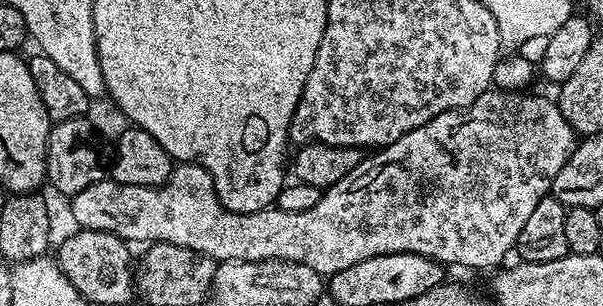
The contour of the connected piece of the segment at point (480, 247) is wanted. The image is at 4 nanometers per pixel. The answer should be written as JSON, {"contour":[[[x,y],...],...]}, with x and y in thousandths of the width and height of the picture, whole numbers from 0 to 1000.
{"contour":[[[816,288],[813,297],[801,304],[788,327],[788,333],[778,350],[771,350],[769,356],[746,356],[745,363],[738,363],[731,376],[725,376],[720,389],[716,389],[711,402],[705,402],[698,415],[692,415],[685,428],[678,428],[678,441],[665,441],[665,454],[658,454],[650,474],[637,474],[627,493],[617,497],[614,507],[604,510],[600,523],[597,523],[595,539],[592,546],[585,546],[575,559],[575,569],[569,575],[559,598],[552,598],[551,605],[544,605],[541,621],[531,627],[529,647],[526,650],[526,676],[519,676],[512,690],[499,690],[502,703],[502,775],[350,775],[350,670],[357,670],[357,650],[362,644],[360,624],[357,621],[357,588],[350,582],[347,572],[347,559],[340,559],[340,546],[333,546],[327,533],[320,533],[318,526],[307,526],[297,536],[292,536],[289,549],[284,556],[284,569],[280,572],[280,585],[275,592],[272,605],[255,605],[254,611],[227,611],[226,605],[202,605],[201,598],[194,598],[187,585],[172,585],[163,592],[161,598],[154,598],[148,611],[141,611],[141,624],[134,624],[121,647],[116,647],[114,670],[118,670],[118,709],[126,725],[123,729],[133,748],[153,748],[154,755],[174,755],[176,761],[186,761],[187,768],[194,768],[204,788],[212,794],[226,794],[224,788],[237,788],[235,794],[255,794],[260,788],[272,788],[274,794],[287,794],[294,807],[313,807],[320,820],[327,820],[333,833],[340,833],[342,840],[352,840],[355,853],[484,853],[486,859],[506,859],[506,873],[519,873],[519,886],[526,886],[527,892],[537,899],[547,899],[551,892],[557,892],[559,886],[572,886],[572,873],[585,873],[585,859],[599,859],[605,846],[619,846],[625,833],[652,833],[653,827],[683,827],[685,833],[705,833],[711,846],[718,846],[720,853],[726,853],[730,866],[736,873],[746,873],[746,866],[769,866],[774,879],[814,879],[819,882],[823,873],[833,869],[836,856],[842,850],[841,824],[846,830],[849,817],[854,810],[854,797],[857,794],[857,768],[861,765],[861,748],[864,742],[871,742],[871,716],[877,716],[879,696],[884,693],[884,676],[891,676],[891,663],[897,647],[909,641],[914,624],[914,588],[920,582],[924,572],[924,559],[930,559],[930,546],[937,546],[937,533],[947,513],[947,497],[954,490],[957,471],[957,438],[952,435],[944,415],[944,402],[937,389],[937,376],[930,376],[930,363],[927,359],[925,340],[919,327],[914,330],[907,317],[892,317],[891,307],[881,304],[882,297],[862,297],[857,304],[841,304],[834,291]]]}

